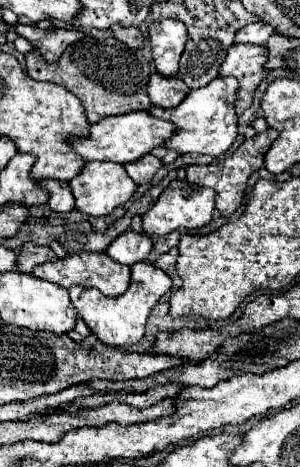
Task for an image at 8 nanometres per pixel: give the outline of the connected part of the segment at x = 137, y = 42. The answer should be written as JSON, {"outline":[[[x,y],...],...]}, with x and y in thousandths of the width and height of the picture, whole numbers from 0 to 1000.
{"outline":[[[380,51],[367,64],[373,64],[373,77],[380,77],[387,86],[413,90],[420,99],[433,99],[433,103],[447,107],[470,105],[473,94],[480,94],[480,81],[473,81],[467,60],[447,60],[447,56],[433,56],[433,60],[407,60],[407,56]]]}

